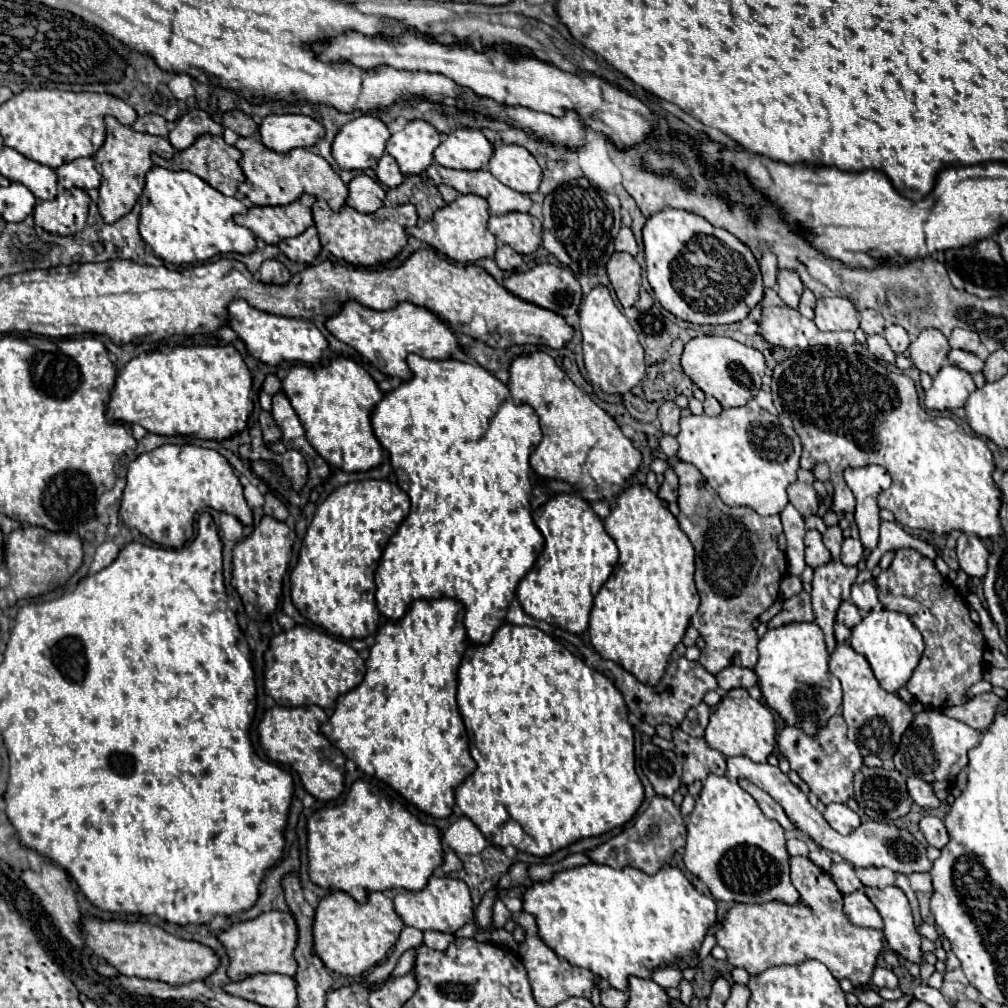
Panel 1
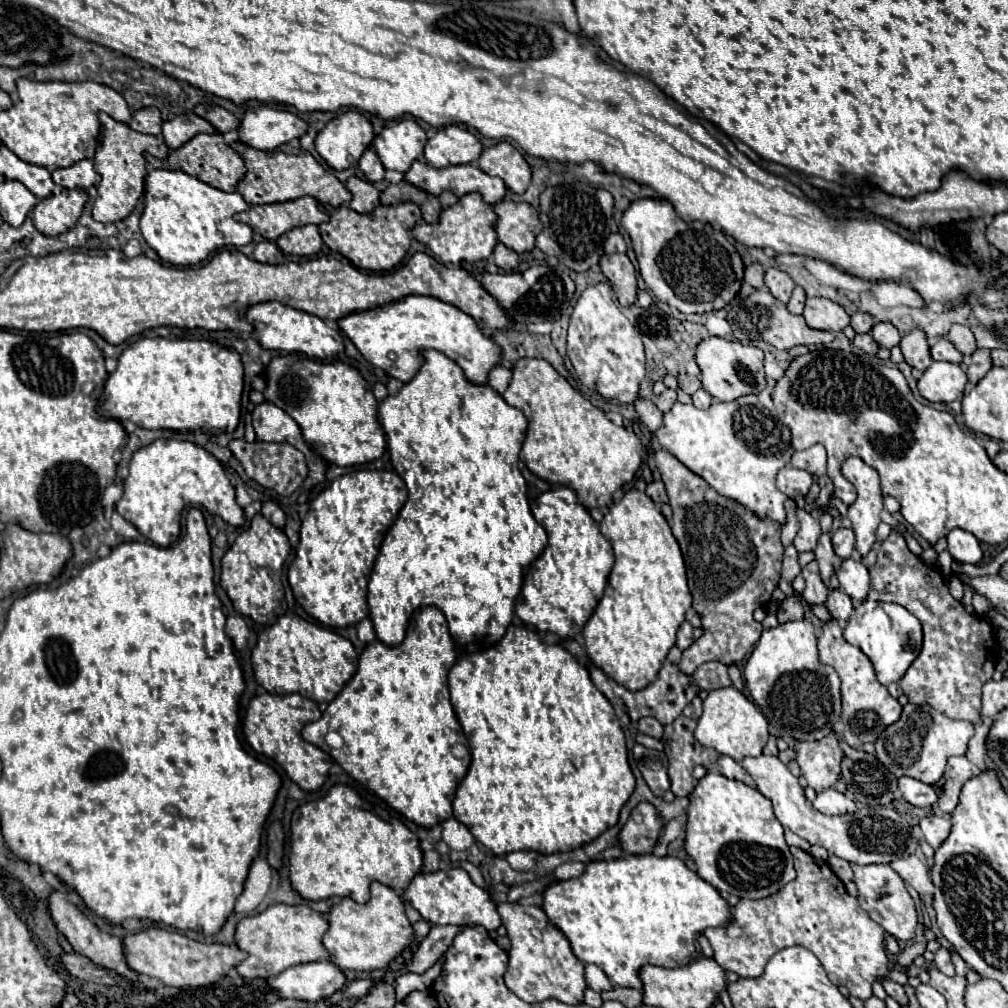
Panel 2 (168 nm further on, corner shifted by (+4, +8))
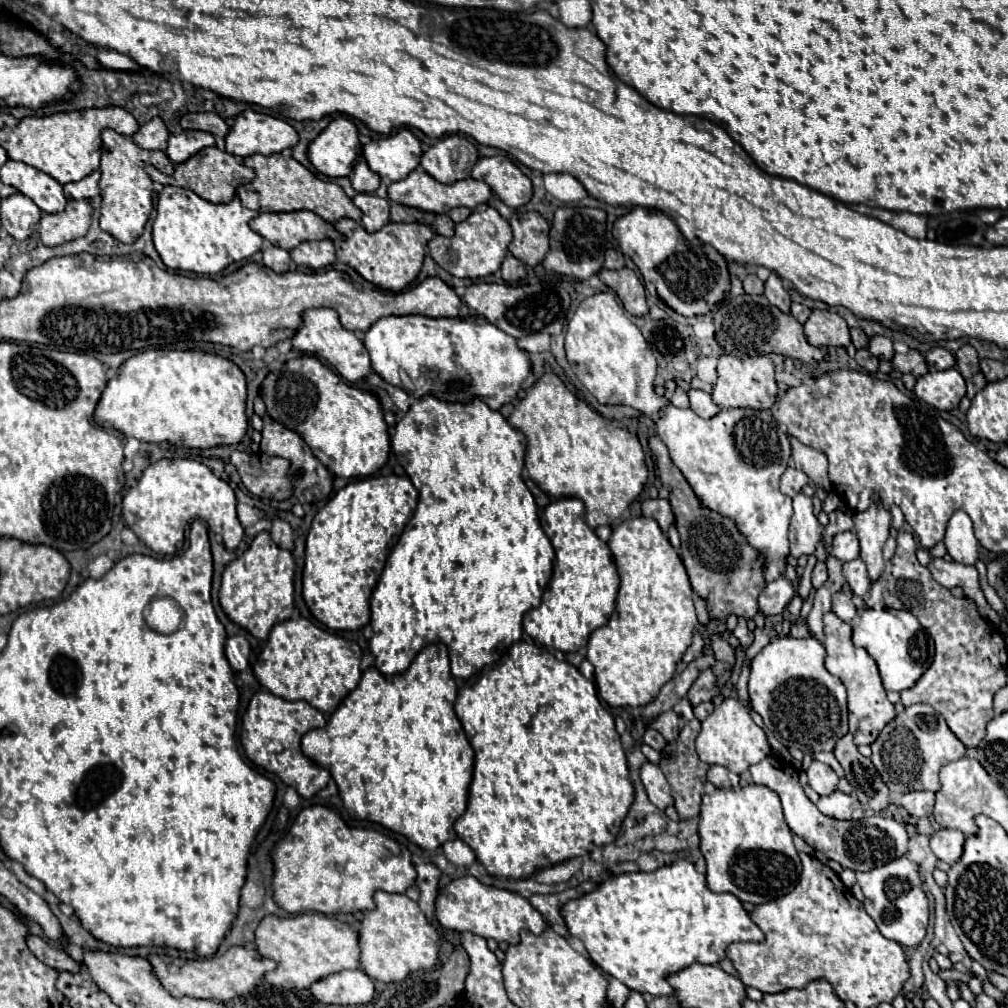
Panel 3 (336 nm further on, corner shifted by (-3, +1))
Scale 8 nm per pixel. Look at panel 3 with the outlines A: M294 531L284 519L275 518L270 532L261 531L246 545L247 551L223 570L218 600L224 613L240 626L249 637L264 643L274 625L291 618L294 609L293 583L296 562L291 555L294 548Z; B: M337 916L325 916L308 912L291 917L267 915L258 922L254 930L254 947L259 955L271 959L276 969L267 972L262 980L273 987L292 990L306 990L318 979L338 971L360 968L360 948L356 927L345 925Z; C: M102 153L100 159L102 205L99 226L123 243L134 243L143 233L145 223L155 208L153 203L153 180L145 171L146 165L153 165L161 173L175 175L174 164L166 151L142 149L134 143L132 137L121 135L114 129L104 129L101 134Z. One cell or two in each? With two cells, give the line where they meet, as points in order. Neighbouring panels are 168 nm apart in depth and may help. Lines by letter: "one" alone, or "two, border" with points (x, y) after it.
A: two, border (270, 532), (270, 537), (274, 542), (290, 551)
B: one
C: one

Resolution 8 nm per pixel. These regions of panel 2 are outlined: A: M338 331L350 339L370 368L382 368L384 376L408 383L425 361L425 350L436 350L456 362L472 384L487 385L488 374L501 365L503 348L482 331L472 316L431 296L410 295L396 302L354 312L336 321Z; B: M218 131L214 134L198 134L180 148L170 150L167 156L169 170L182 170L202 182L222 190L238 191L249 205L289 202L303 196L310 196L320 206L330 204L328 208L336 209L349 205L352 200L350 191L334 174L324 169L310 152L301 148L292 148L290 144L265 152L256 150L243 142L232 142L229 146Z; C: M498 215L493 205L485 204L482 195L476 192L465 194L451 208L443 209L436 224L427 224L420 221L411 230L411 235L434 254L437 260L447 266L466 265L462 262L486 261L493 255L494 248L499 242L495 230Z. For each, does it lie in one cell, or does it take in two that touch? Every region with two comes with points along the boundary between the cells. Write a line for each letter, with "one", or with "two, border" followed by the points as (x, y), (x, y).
A: one
B: two, border (229, 146), (241, 158), (245, 167), (243, 175), (235, 185), (236, 190)
C: one

